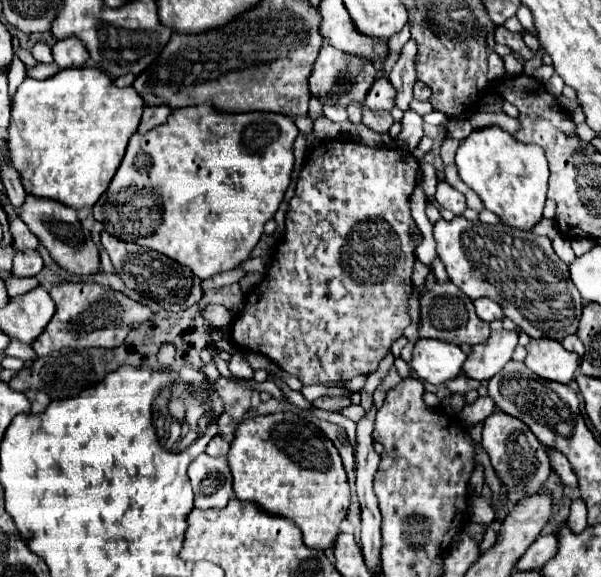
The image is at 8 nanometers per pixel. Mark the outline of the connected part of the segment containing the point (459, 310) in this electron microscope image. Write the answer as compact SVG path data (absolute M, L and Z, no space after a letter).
M429 274L425 278L425 290L421 296L421 322L419 322L419 338L435 338L435 340L443 340L443 342L451 342L451 344L479 344L485 342L489 338L489 324L479 320L479 316L475 314L473 308L473 300L463 296L463 292L459 292L459 288L455 288L455 284L445 282L445 284L437 284L435 276Z

